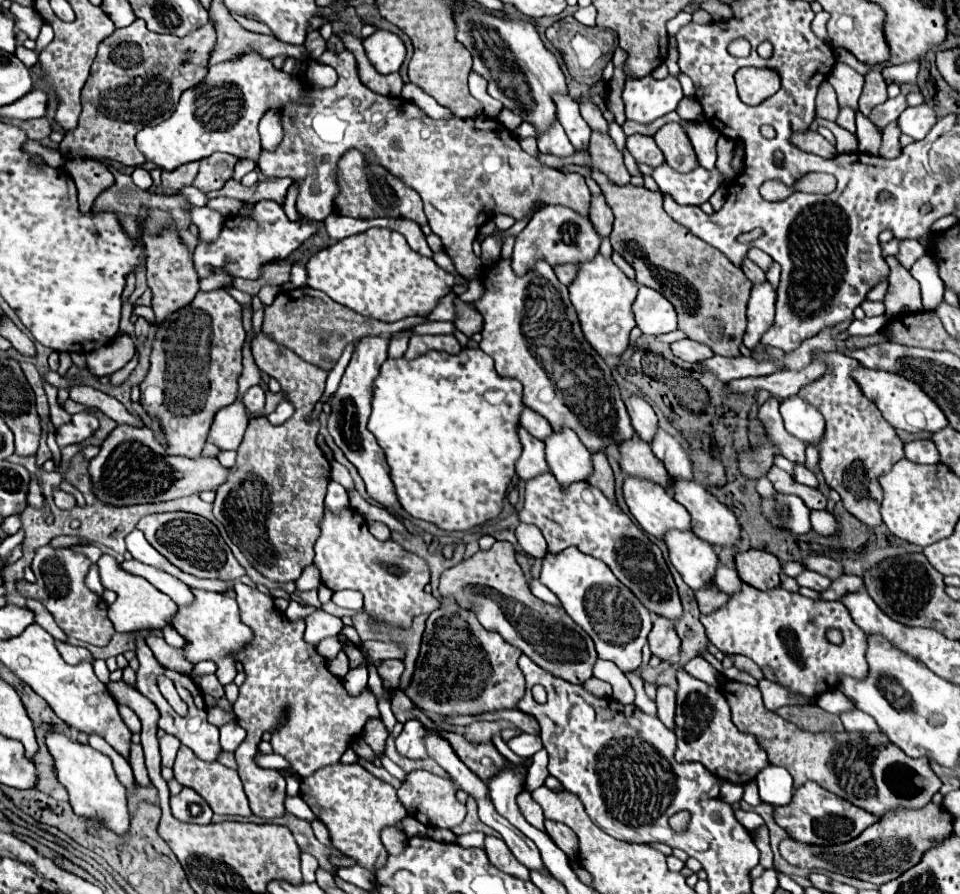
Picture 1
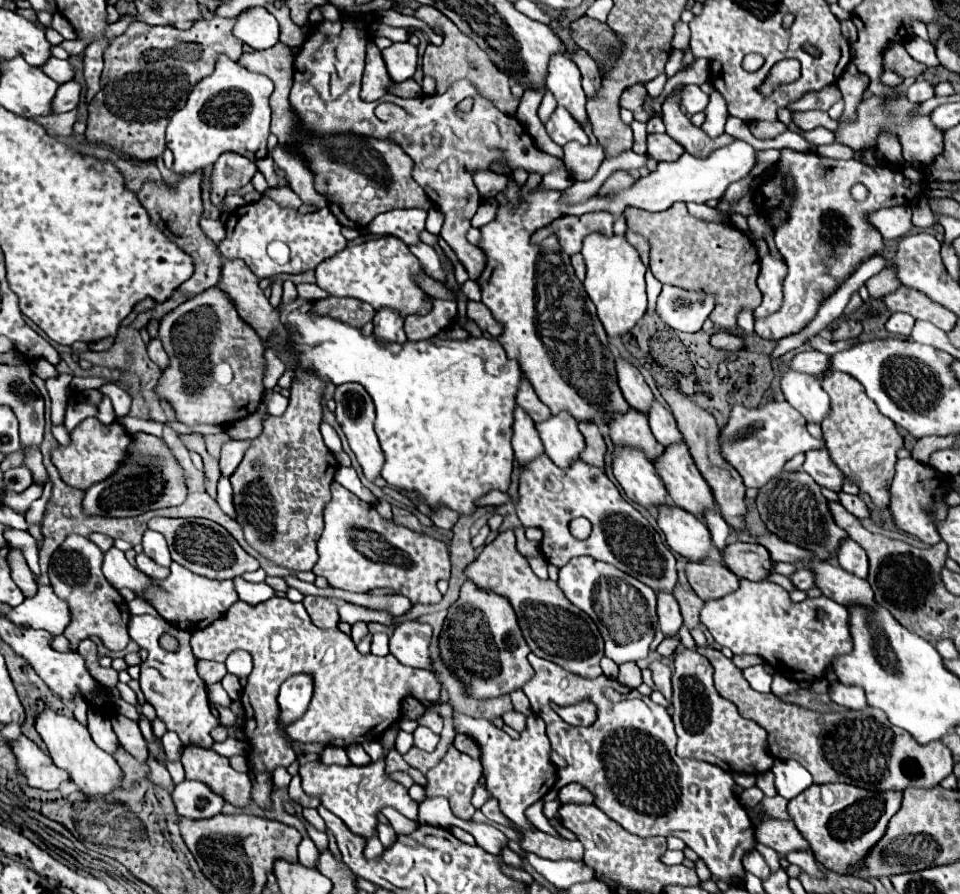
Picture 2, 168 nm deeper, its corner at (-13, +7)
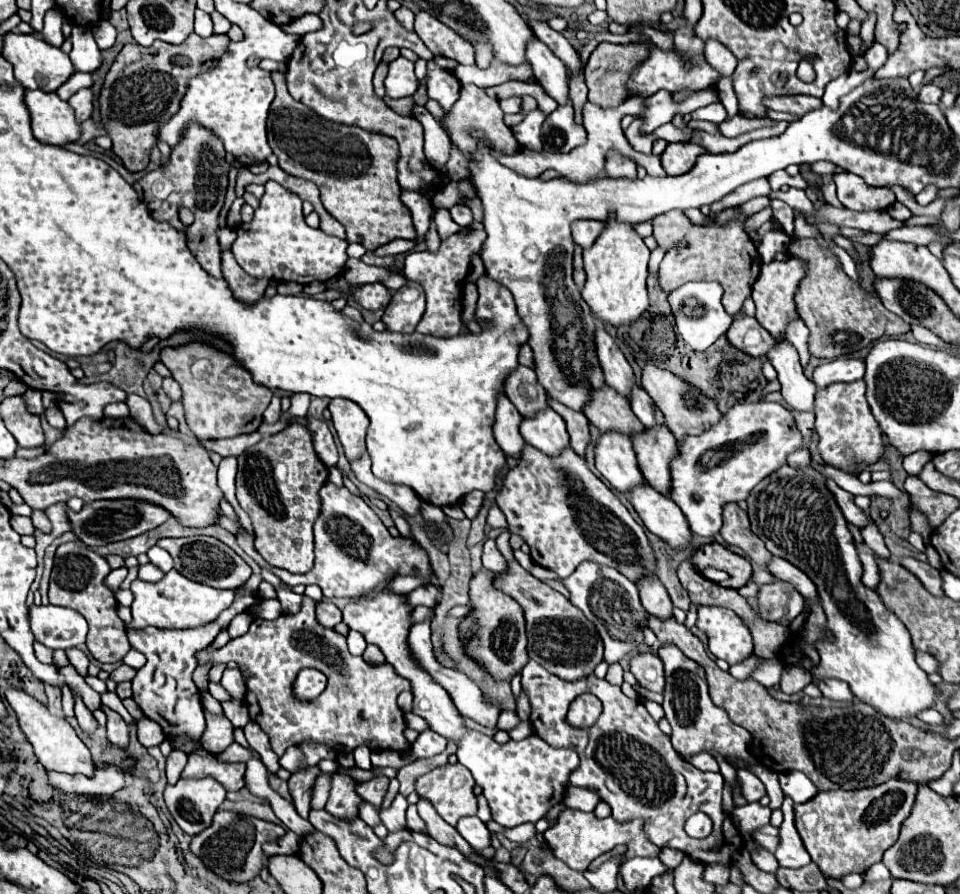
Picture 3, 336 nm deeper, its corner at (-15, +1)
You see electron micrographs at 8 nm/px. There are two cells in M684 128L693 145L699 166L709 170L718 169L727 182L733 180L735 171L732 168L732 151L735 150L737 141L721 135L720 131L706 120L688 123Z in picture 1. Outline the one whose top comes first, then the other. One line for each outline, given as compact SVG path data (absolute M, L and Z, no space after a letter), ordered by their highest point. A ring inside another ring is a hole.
M706 120L699 123L688 123L684 125L686 134L693 145L699 166L711 170L716 166L717 140L720 138L720 131Z
M721 135L717 140L717 160L715 169L718 169L727 182L733 180L735 177L735 171L732 168L732 151L735 150L734 146L736 142L736 140L729 139L724 135Z

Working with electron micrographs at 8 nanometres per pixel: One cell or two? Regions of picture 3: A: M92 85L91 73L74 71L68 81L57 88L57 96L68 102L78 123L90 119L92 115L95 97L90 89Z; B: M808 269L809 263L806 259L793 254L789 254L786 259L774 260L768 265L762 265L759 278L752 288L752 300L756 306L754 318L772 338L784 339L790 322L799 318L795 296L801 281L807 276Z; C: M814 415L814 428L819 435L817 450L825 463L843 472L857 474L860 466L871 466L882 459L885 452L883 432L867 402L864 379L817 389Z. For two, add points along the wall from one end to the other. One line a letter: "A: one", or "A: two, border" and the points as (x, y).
A: two, border (89, 88), (82, 87), (65, 100)
B: one
C: one

